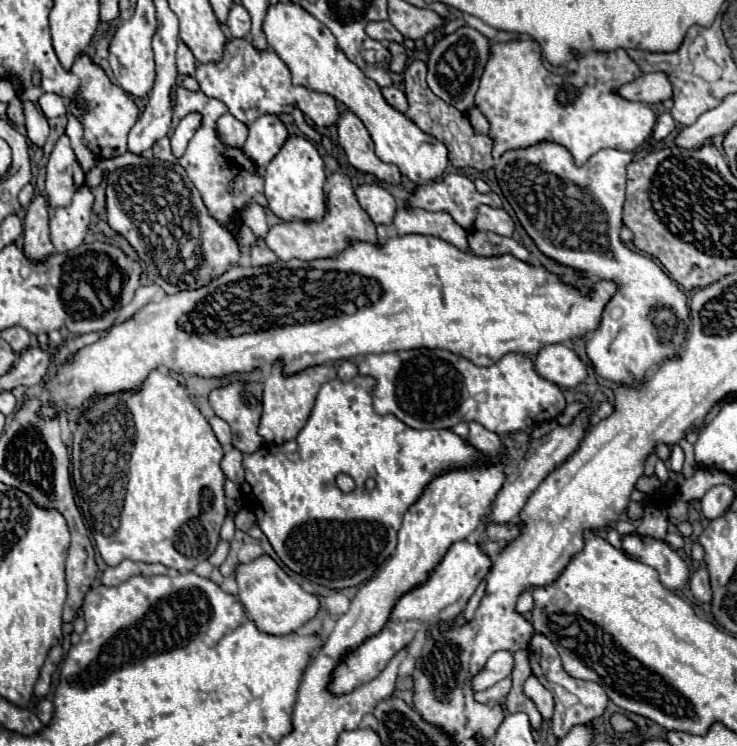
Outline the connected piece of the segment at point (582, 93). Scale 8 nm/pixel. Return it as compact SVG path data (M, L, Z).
M536 41L494 43L476 93L476 107L490 123L488 135L494 141L492 157L498 159L504 151L526 149L542 141L566 147L578 167L600 149L636 151L652 135L656 115L644 103L622 101L614 89L628 83L630 77L640 75L640 67L624 49L584 53L578 57L574 75L554 75L542 65Z

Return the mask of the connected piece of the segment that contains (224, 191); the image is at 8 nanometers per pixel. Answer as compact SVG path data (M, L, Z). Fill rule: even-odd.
M178 87L176 89L176 103L174 103L174 123L178 123L180 117L186 117L188 113L200 113L202 115L202 125L196 129L194 137L190 139L188 147L186 147L186 153L182 157L174 157L172 155L172 149L170 149L170 133L156 141L152 151L154 151L154 157L160 159L160 161L172 161L172 163L178 163L186 169L190 181L196 185L196 189L202 193L202 199L204 199L204 205L210 209L210 213L220 221L220 225L224 225L226 229L232 231L232 217L238 213L238 209L242 209L244 205L256 201L264 207L268 207L266 203L266 197L264 197L264 181L262 177L256 175L256 165L250 161L250 159L226 159L224 153L242 153L240 149L234 149L234 147L228 147L220 141L218 133L216 133L216 119L220 115L224 115L228 109L222 101L218 99L212 99L208 95L204 95L202 91L188 91L184 87Z

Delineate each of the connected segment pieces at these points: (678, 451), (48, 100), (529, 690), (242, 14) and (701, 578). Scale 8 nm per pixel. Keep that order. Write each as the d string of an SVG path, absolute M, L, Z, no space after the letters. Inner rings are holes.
M676 444L673 445L673 451L671 451L670 455L670 468L676 474L680 474L682 472L684 463L684 453L681 447Z
M44 93L44 95L40 95L38 103L40 103L40 109L44 111L46 117L60 117L60 115L68 113L64 99L58 97L56 93Z
M530 675L526 679L526 683L524 683L524 695L530 697L536 703L536 707L538 707L540 715L544 717L544 721L548 721L552 717L552 711L554 711L552 693L534 675Z
M234 5L228 15L228 27L232 37L248 37L250 33L250 15L244 5Z
M698 569L692 575L690 589L692 589L692 595L698 601L702 601L702 603L710 603L712 601L712 589L710 589L710 579L708 579L708 571L706 569Z

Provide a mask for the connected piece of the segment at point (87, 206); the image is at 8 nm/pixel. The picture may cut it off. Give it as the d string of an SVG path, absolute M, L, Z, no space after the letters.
M84 185L78 189L78 193L74 193L68 207L54 209L50 219L50 239L58 253L68 253L82 245L92 217L92 203L94 195Z

